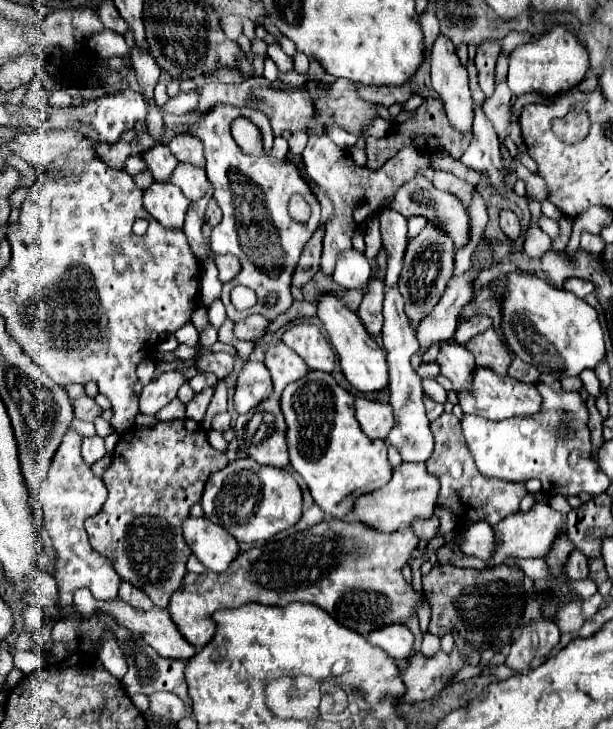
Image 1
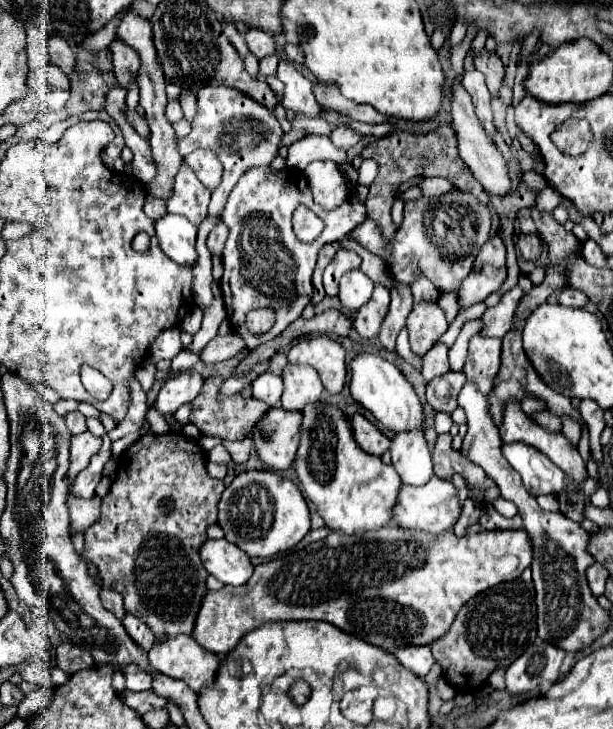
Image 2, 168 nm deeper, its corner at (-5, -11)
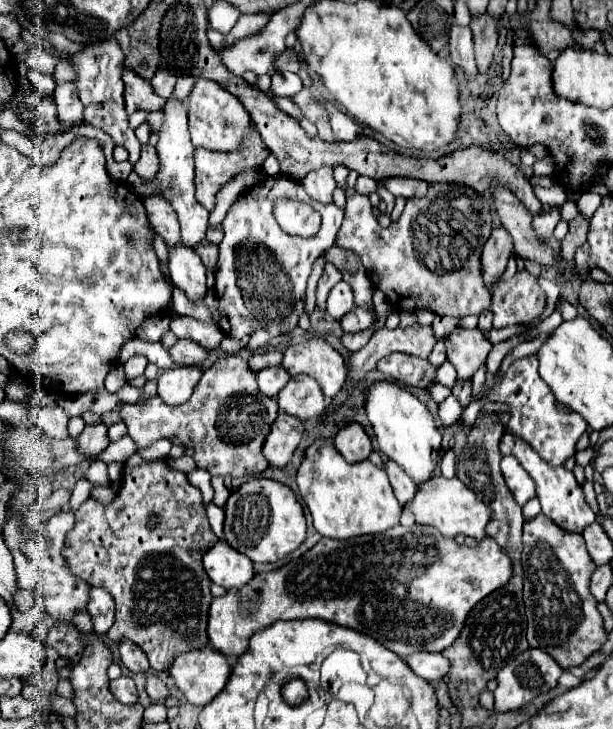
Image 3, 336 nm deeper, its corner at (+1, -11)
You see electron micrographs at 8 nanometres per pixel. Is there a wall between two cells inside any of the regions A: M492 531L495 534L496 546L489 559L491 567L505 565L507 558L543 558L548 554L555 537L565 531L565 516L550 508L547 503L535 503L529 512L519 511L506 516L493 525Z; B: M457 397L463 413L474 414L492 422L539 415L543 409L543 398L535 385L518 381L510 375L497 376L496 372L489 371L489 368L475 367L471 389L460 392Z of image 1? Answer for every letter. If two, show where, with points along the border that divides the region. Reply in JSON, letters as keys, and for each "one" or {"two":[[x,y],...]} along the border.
{"A":"one","B":"one"}

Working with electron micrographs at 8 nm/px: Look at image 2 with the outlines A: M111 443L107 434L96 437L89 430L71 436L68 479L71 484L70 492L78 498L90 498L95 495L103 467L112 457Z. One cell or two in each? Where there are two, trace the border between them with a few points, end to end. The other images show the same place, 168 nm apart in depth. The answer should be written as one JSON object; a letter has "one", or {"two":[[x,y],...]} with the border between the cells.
{"A":{"two":[[102,437],[99,450],[76,475],[72,484]]}}

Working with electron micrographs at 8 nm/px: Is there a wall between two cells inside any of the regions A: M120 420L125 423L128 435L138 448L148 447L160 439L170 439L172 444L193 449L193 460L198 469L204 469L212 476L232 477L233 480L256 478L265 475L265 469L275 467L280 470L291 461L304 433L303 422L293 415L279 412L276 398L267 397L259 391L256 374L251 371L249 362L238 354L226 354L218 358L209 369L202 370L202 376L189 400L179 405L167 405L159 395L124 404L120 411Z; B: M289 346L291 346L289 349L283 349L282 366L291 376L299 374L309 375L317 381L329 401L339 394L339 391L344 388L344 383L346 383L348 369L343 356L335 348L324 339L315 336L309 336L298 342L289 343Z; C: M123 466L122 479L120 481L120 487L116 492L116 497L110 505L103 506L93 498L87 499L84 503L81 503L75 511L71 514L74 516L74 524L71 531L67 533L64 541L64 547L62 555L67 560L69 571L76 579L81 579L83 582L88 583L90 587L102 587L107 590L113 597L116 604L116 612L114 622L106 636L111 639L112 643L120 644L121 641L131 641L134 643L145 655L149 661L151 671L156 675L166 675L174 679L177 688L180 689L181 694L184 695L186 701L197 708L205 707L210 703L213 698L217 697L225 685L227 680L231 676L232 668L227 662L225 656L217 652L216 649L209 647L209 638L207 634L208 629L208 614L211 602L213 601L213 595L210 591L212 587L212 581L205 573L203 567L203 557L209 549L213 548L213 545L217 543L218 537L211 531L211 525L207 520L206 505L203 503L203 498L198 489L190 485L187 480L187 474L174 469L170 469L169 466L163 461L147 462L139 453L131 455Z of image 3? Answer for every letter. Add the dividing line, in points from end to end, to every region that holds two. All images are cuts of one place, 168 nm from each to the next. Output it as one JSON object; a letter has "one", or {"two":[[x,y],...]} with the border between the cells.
{"A":{"two":[[279,412],[270,426],[261,449],[262,455],[271,468]]},"B":"one","C":{"two":[[208,646],[183,651],[171,662],[164,673]]}}

